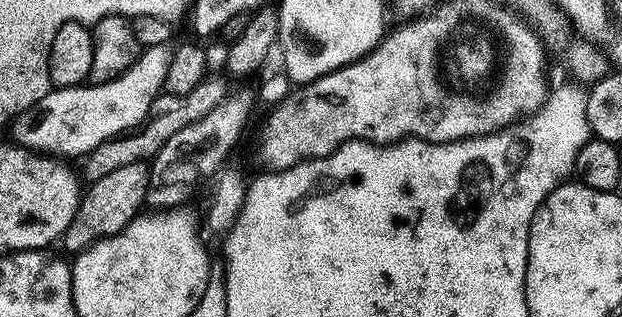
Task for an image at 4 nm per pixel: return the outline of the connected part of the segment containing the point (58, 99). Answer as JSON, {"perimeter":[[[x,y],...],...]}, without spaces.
{"perimeter":[[[170,43],[151,45],[115,80],[52,89],[37,107],[39,120],[19,133],[16,141],[35,152],[86,157],[99,144],[135,130],[149,117],[151,104],[164,91],[173,56]]]}

